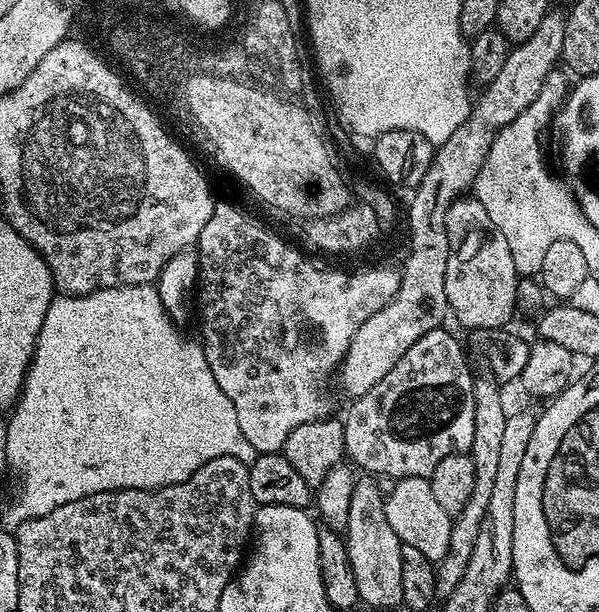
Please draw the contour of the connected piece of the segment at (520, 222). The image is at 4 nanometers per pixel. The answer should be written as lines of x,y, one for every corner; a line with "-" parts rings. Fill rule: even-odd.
560,68
548,72
540,95
504,129
499,130
494,137
485,163
477,174
474,185
474,196
480,200
488,211
488,216
494,221
496,228
503,233
512,251
512,262
519,277
535,277
539,275
545,255
551,245
559,240
570,240
582,246
582,206
573,194
573,189
559,176
554,176
547,164
544,154
544,136
549,122
551,125
554,111
562,105
569,94
570,82
566,80
567,73

